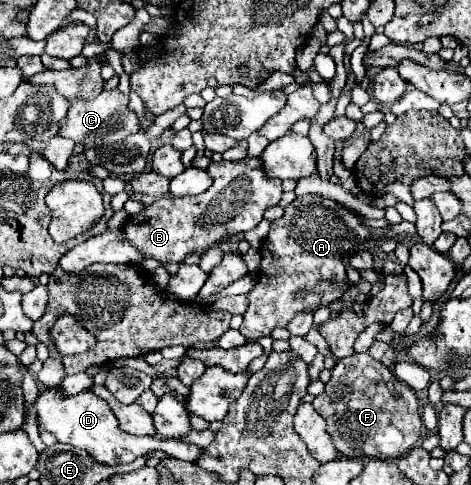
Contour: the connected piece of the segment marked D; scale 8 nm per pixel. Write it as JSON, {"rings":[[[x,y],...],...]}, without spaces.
{"rings":[[[43,388],[39,390],[39,396],[33,408],[37,412],[37,426],[41,430],[51,432],[57,438],[57,442],[67,442],[87,450],[101,464],[115,466],[115,464],[133,462],[135,458],[147,454],[149,450],[161,450],[169,456],[175,456],[187,462],[197,462],[203,452],[197,444],[187,444],[181,440],[157,440],[153,436],[131,436],[123,432],[109,404],[105,404],[105,400],[99,400],[99,396],[95,396],[91,390],[87,392],[83,390],[75,396],[67,396],[61,388]]]}

